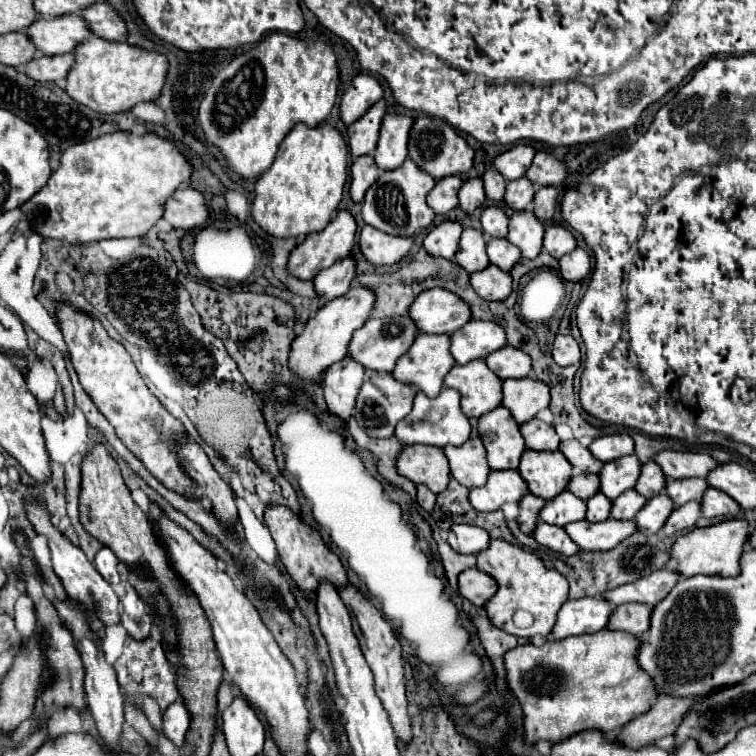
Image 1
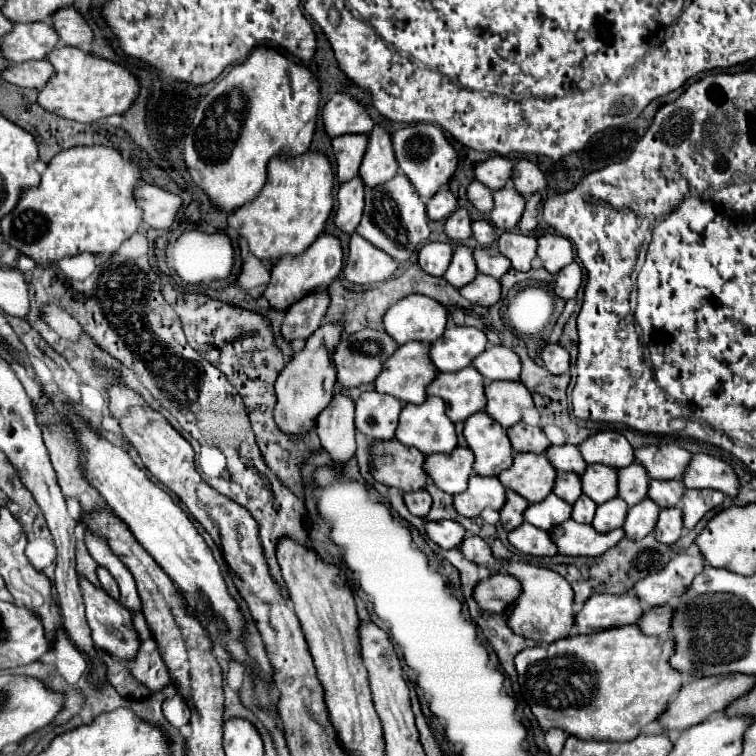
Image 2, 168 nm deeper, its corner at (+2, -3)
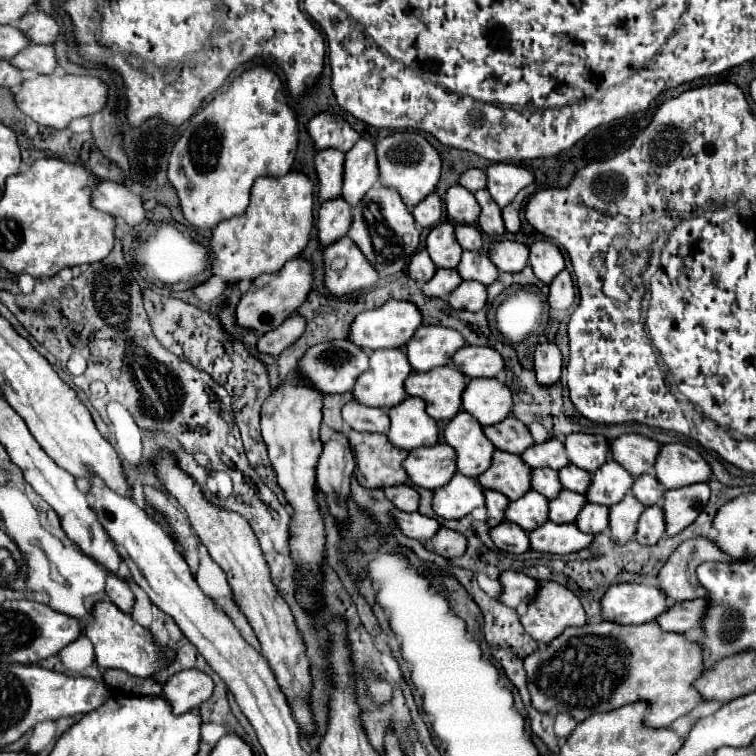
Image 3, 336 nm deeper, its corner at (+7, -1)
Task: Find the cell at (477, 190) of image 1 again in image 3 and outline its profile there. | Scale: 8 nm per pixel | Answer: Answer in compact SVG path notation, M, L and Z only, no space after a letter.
M441 222L427 236L427 252L437 268L457 268L461 260L463 250L453 236L453 228L451 222Z

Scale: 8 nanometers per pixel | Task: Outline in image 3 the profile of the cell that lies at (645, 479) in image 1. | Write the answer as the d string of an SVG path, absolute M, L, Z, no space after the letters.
M607 460L593 474L585 498L593 504L613 506L629 492L629 484L633 484L633 476L629 476L629 472L625 472L625 468L617 466L613 460Z

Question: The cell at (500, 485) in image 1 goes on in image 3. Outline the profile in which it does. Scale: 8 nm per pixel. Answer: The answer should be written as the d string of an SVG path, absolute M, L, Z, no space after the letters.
M455 472L445 486L435 488L431 500L435 514L445 520L459 520L471 514L473 508L483 504L485 504L483 490L477 486L473 478L461 476L459 472Z

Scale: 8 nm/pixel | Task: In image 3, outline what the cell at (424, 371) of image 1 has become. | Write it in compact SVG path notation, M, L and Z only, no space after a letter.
M373 350L369 370L357 378L351 390L353 400L363 406L387 404L375 408L393 408L389 404L397 406L407 398L403 382L411 372L403 350Z

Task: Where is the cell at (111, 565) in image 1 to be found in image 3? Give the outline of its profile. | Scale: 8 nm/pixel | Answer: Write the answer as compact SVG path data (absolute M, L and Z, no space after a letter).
M109 574L107 576L107 588L105 588L105 592L107 592L107 598L111 602L115 602L123 612L131 614L133 604L135 604L135 594L133 594L133 590L129 588L129 584L125 580Z

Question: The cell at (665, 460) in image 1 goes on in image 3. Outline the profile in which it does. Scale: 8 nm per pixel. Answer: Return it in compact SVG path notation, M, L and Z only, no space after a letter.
M621 434L609 442L611 458L621 464L633 478L645 472L653 472L659 448L659 442L641 434Z

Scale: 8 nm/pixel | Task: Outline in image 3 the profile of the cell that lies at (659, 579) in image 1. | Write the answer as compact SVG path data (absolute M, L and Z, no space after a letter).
M697 536L697 538L685 540L661 568L659 582L657 582L659 588L665 588L665 592L669 592L669 598L679 602L705 598L707 590L699 584L695 568L707 560L727 562L727 564L735 562L735 558L721 552L711 538Z

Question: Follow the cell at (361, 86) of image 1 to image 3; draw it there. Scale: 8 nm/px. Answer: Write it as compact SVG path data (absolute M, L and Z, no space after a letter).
M323 112L311 118L307 124L307 132L313 140L315 150L327 150L335 148L341 152L347 152L361 136L339 116Z

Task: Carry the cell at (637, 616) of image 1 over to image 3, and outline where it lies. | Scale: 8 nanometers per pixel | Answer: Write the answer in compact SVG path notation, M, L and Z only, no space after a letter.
M705 598L699 600L689 600L689 602L677 602L675 608L669 608L665 616L659 616L661 628L667 632L687 632L691 628L699 628L705 612L707 612L709 602Z

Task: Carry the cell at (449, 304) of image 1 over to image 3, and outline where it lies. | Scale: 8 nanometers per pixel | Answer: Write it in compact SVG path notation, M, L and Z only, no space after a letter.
M389 300L381 308L361 312L349 326L347 340L353 342L361 350L377 350L377 348L403 348L413 332L421 326L421 314L417 312L415 304L401 302L401 300Z

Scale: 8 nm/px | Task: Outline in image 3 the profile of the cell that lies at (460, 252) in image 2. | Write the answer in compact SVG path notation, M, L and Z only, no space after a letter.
M441 268L435 272L435 276L421 284L421 292L427 296L427 298L447 298L449 292L453 292L459 284L461 284L461 276L457 276L457 270L453 268Z

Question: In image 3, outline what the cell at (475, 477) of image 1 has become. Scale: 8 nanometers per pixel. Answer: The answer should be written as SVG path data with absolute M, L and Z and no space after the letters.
M437 442L427 448L413 448L403 462L403 470L409 480L421 488L437 488L437 484L445 484L449 476L455 474L453 450L445 442Z

